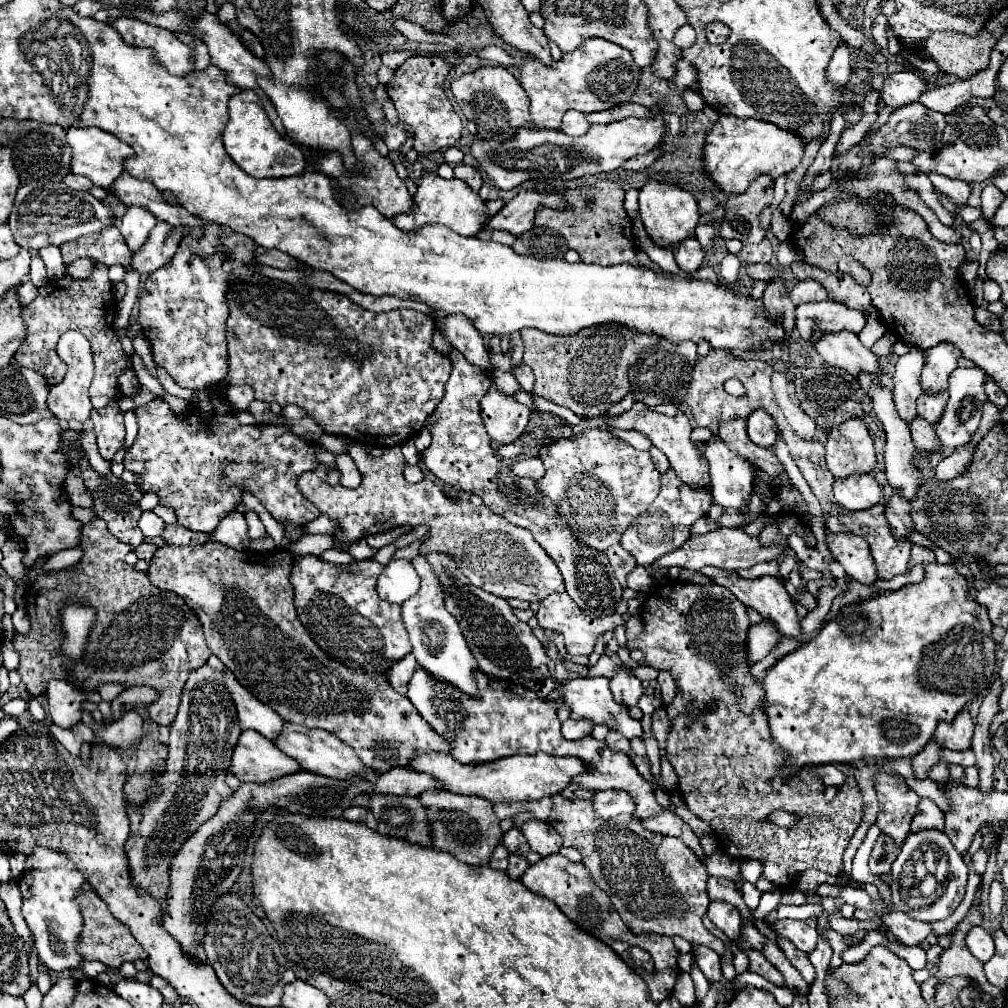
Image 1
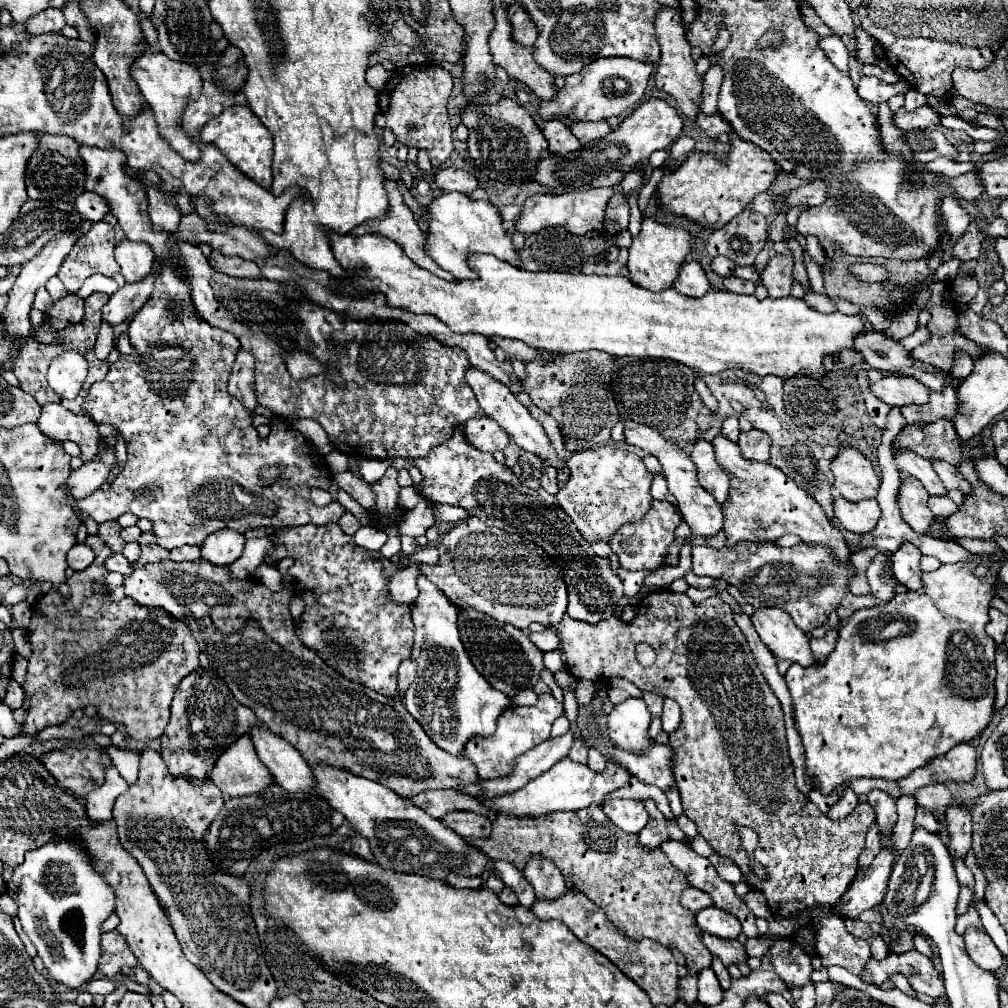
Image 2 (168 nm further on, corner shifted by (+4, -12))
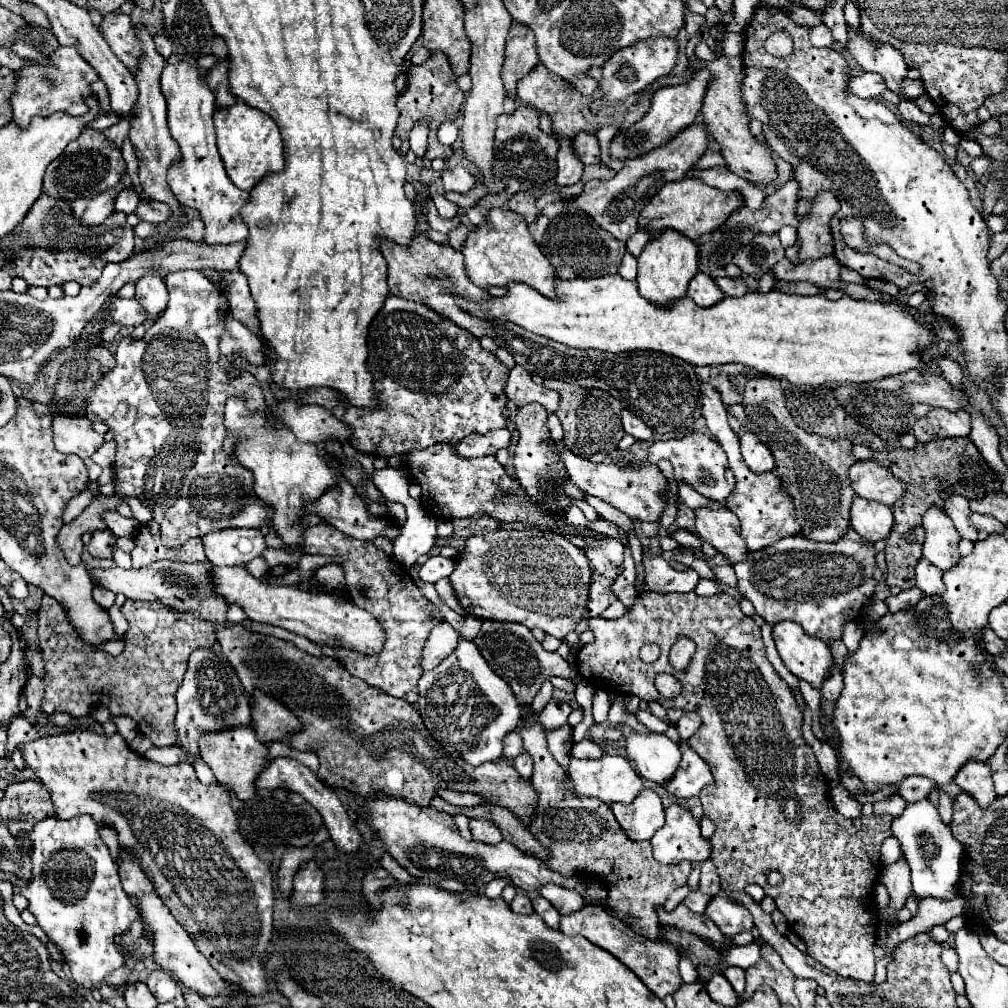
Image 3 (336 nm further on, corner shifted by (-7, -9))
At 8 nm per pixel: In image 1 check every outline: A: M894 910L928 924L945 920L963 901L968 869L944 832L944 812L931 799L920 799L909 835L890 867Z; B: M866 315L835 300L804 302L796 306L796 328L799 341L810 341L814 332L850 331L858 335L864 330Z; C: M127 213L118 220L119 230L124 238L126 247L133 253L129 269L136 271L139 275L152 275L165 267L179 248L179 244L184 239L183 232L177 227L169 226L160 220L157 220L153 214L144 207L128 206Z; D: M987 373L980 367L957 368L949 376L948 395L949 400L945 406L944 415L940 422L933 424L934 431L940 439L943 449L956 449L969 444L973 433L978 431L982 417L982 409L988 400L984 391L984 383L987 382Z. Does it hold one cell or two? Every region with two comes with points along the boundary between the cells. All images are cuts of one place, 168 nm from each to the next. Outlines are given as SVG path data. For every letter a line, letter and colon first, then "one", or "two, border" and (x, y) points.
A: two, border (943, 830), (923, 828), (910, 832)
B: one
C: two, border (158, 220), (149, 232), (144, 245), (133, 254)
D: one

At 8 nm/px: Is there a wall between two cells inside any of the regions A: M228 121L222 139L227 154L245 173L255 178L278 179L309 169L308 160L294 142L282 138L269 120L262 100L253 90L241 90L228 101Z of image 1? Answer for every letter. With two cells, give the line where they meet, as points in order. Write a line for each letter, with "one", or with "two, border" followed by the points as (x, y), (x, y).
A: one

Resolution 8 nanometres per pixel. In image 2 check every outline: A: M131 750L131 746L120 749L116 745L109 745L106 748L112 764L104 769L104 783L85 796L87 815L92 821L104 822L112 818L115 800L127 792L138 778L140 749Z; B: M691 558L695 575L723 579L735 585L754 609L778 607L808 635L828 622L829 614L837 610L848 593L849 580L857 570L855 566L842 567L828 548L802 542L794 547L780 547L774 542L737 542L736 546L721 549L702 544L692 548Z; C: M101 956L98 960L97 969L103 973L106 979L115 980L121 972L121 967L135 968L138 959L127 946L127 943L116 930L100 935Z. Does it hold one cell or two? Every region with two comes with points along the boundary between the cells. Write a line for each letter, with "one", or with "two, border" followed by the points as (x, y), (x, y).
A: two, border (112, 763), (120, 776), (129, 785)
B: one
C: one

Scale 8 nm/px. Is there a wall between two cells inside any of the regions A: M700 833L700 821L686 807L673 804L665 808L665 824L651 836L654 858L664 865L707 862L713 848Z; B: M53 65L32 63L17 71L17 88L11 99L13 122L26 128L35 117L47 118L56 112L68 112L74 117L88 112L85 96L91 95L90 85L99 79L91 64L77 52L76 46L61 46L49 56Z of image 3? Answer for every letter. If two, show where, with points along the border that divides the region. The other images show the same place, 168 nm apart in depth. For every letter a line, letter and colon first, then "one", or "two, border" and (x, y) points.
A: one
B: one

